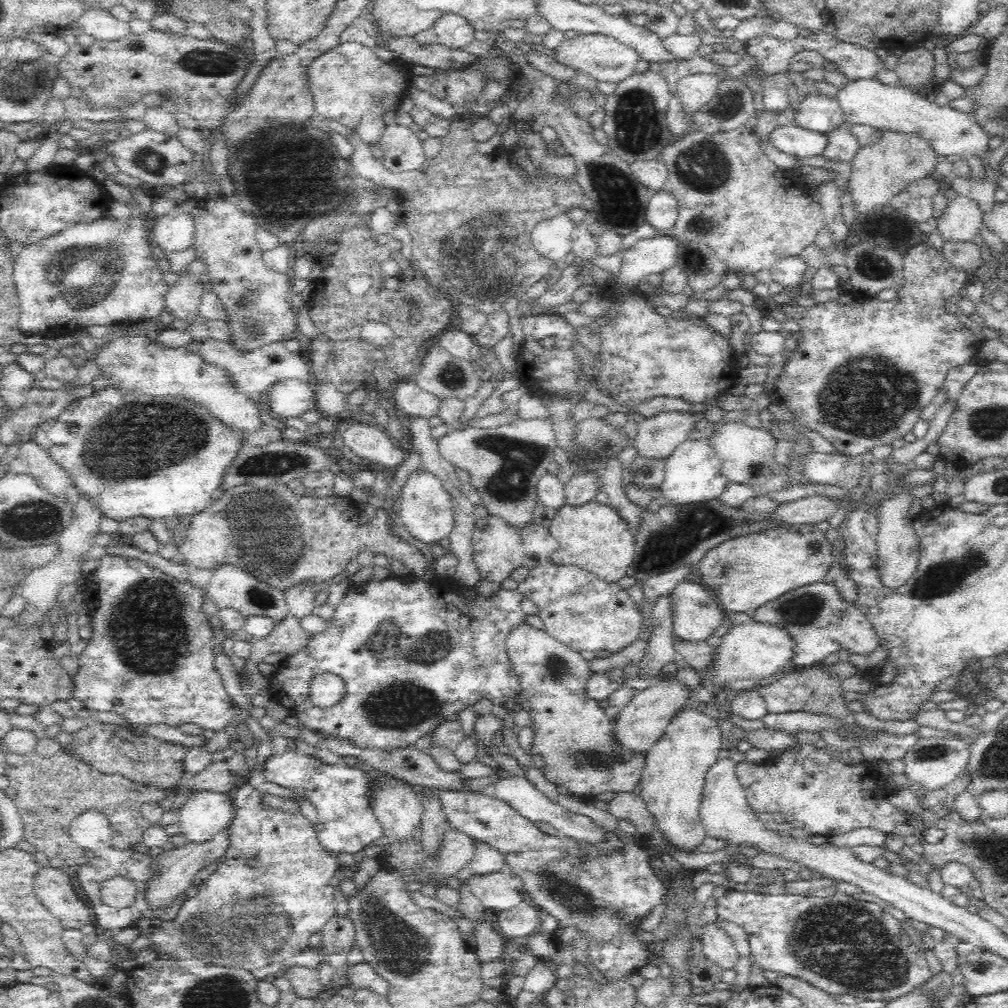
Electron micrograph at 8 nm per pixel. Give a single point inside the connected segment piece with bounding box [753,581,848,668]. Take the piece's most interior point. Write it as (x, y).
(809, 612)

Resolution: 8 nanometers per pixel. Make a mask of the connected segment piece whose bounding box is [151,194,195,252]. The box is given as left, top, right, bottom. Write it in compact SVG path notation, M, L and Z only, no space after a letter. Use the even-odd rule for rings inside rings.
M176 194L173 200L173 211L157 217L151 235L156 246L159 246L163 252L182 252L192 246L194 238L195 230L191 214L178 212L175 209L176 203L186 201L186 199Z

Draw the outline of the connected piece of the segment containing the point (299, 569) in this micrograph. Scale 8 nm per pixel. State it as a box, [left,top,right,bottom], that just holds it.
[177,484,436,591]

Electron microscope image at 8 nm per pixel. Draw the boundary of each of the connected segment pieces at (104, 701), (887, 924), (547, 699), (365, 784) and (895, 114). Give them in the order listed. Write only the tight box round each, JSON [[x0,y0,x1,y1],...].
[[72,554,240,732],[715,890,932,1001],[505,625,646,797],[262,744,383,855],[835,77,990,160]]

